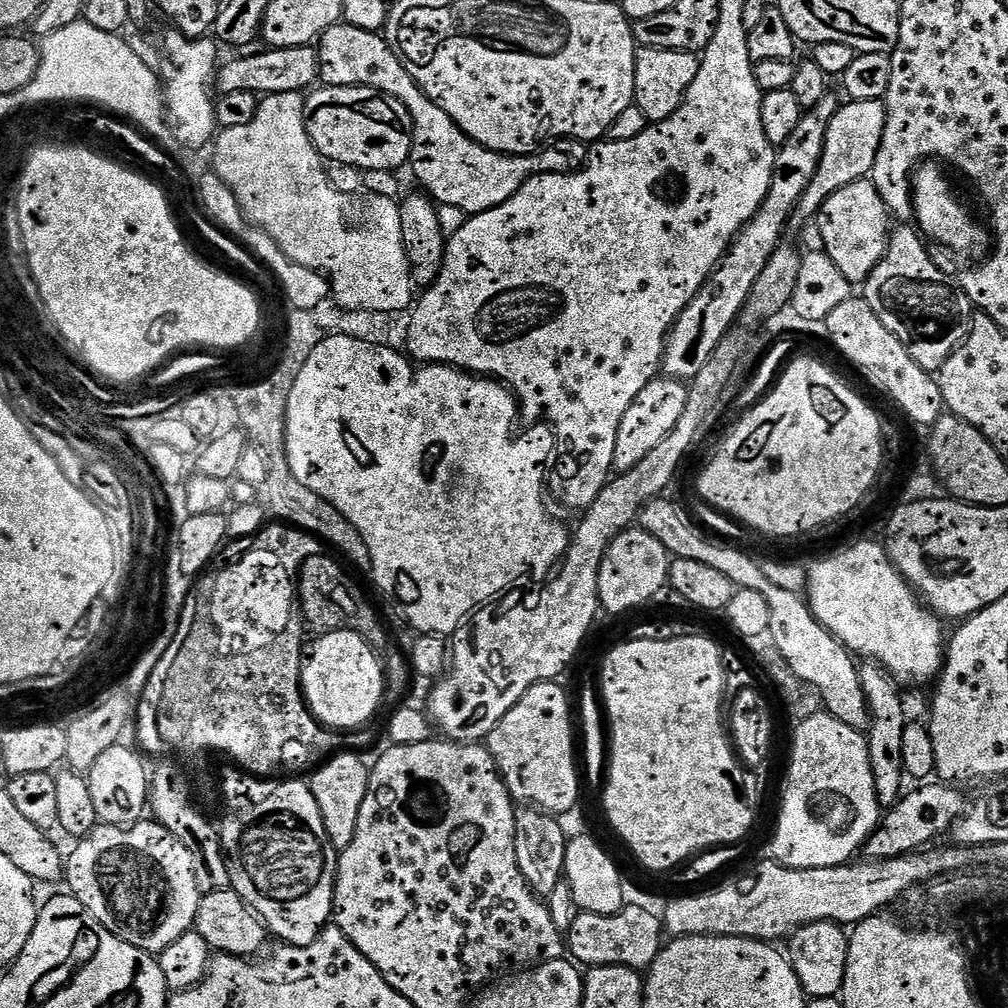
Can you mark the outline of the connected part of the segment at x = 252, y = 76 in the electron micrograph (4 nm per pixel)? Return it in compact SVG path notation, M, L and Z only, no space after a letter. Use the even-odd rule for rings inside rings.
M315 47L307 48L268 48L256 52L253 56L240 54L224 69L215 73L215 87L223 94L235 92L255 92L261 97L282 94L283 92L303 93L304 88L311 89L317 83L320 74L320 58Z

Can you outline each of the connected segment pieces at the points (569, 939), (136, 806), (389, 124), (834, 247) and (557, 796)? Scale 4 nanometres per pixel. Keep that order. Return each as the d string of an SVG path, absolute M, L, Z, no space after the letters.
M634 905L626 906L614 914L577 911L573 925L566 933L567 955L588 970L602 966L647 970L652 967L666 943L664 921L654 913L652 908L642 909Z
M116 743L103 751L86 773L90 798L94 801L96 819L100 824L128 828L145 819L150 808L150 772L144 769L144 760L138 753L136 748L127 749Z
M320 86L304 102L304 125L312 145L325 161L345 164L348 168L361 168L364 172L392 172L409 163L412 158L412 119L398 102L398 98L387 96L373 88L329 88Z
M868 178L838 190L833 196L826 198L826 202L820 207L818 223L820 223L820 236L824 239L823 251L827 252L828 257L834 262L834 266L838 266L838 270L842 270L842 274L846 274L846 278L852 285L863 285L864 281L868 279L868 275L878 266L878 262L884 256L884 251L888 249L890 235L888 220L890 221L889 210L882 202L876 187L872 185L871 179Z
M545 682L526 690L526 694L518 698L516 705L486 737L486 747L496 759L497 770L513 800L553 814L570 811L580 800L580 782L582 786L581 773L576 773L576 756L572 753L572 704L558 685L556 682Z

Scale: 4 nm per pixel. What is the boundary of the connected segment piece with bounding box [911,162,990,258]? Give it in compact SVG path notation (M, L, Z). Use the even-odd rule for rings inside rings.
M924 162L915 169L914 179L911 181L912 211L914 213L915 223L918 225L919 231L923 233L933 245L935 245L934 243L941 244L942 247L949 248L950 251L957 252L960 256L980 256L976 258L987 257L990 252L989 229L985 227L985 225L983 228L983 226L968 213L967 206L960 204L959 198L956 197L955 190L952 189L951 182L948 181L947 174L949 175L949 173L936 162Z

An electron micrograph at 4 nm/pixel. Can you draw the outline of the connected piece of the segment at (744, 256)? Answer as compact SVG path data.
M824 96L818 106L803 113L790 138L778 148L774 178L758 214L754 214L754 218L750 218L748 225L736 235L727 254L720 259L720 265L708 275L708 280L682 310L682 314L678 314L664 344L662 372L667 379L681 382L695 380L698 374L702 374L702 366L710 362L714 350L733 331L735 324L732 323L741 319L744 303L754 290L754 282L758 282L762 270L766 270L766 262L770 262L777 248L781 247L784 227L789 227L793 210L798 206L802 194L806 194L806 186L810 186L810 178L814 178L818 162L822 162L826 130L838 107L838 100L834 96Z

